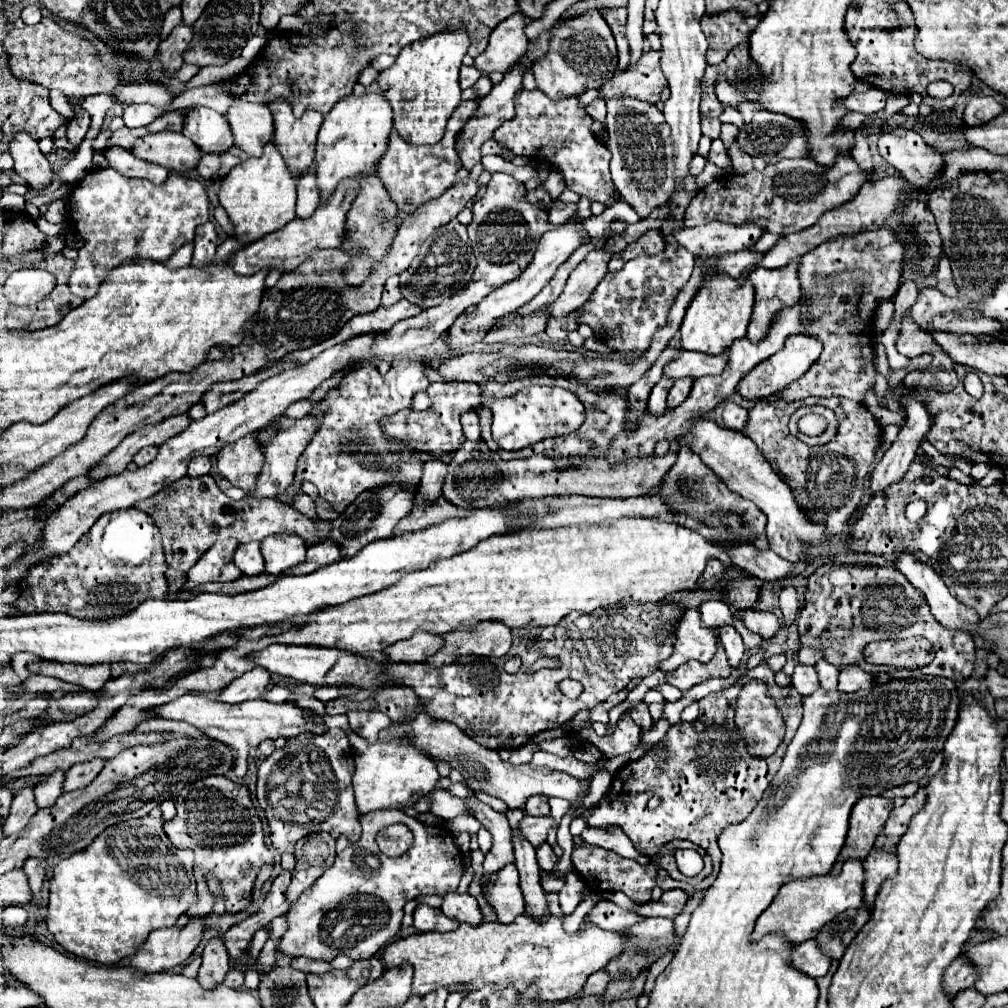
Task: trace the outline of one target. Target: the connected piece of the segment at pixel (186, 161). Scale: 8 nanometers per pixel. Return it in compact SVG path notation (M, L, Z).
M157 132L135 140L133 156L139 160L165 166L173 172L189 172L197 166L203 152L177 132Z

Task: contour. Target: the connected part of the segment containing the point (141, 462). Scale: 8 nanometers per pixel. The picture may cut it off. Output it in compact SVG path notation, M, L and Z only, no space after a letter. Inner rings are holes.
M147 446L147 448L143 448L141 452L137 452L135 454L135 458L133 458L133 462L137 464L137 466L145 466L145 464L149 464L151 460L155 460L155 456L159 454L159 450L155 448L155 446Z

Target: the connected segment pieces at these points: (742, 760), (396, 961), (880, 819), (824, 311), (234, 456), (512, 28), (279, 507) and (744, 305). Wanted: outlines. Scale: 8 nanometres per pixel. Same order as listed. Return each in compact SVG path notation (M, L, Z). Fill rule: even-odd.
M737 686L715 696L715 704L709 704L701 718L695 722L681 722L671 726L665 736L667 748L661 756L667 762L665 768L657 766L657 756L645 754L613 774L613 782L603 798L581 814L587 826L603 830L621 828L633 842L635 850L649 858L657 858L661 846L675 838L691 840L713 858L711 876L717 876L721 864L721 850L717 846L719 832L723 832L727 824L737 824L749 816L749 812L761 800L767 784L771 782L771 776L775 776L779 770L783 752L765 758L765 762L761 762L761 758L751 758L745 744L737 736L737 730L725 728L727 720L733 720ZM735 778L737 786L747 792L735 792ZM651 796L661 800L655 810L647 808Z
M517 916L511 924L483 922L477 928L469 924L461 924L455 932L447 932L447 934L425 932L425 934L413 934L413 936L395 940L393 944L387 944L387 948L383 948L383 962L385 962L385 968L397 968L403 964L413 966L411 994L415 996L427 996L439 986L447 988L449 992L455 992L457 984L463 986L465 994L491 984L497 988L511 986L519 990L519 996L523 996L529 986L537 986L537 994L531 1000L539 1000L539 1004L543 1004L543 1002L559 1002L575 996L593 972L601 970L611 958L623 952L623 942L625 938L621 934L601 930L593 924L585 924L583 932L567 934L563 930L563 918L549 916L547 920L537 922L529 916Z
M867 796L855 804L855 808L851 810L851 824L847 830L847 838L835 866L829 872L831 876L837 876L841 872L843 862L847 862L849 858L857 860L867 858L867 852L871 852L871 848L875 846L875 840L881 834L891 810L893 800L883 796Z
M887 228L871 230L871 232L861 232L855 236L837 236L835 240L823 242L819 248L807 252L797 260L797 272L799 272L799 282L801 282L801 292L803 296L811 296L811 306L807 306L807 314L815 316L815 324L807 328L807 336L813 336L823 342L823 352L819 360L789 388L779 392L779 398L785 402L793 400L803 400L809 396L819 396L819 398L831 398L831 396L845 396L855 402L863 402L865 390L869 384L875 382L875 358L873 358L873 346L875 340L871 334L875 334L875 324L873 316L877 306L883 300L889 300L895 296L899 288L899 278L901 278L901 260L903 260L903 246L897 240L897 234Z
M247 434L245 438L227 444L217 454L217 466L219 474L233 486L251 492L251 488L255 488L255 476L259 476L259 468L263 468L263 452L255 444L255 436Z
M513 14L507 20L503 20L491 32L487 50L475 58L473 66L483 74L507 72L527 52L529 40L523 28L523 14Z
M197 476L197 478L181 478L175 484L163 488L163 492L157 492L155 496L147 500L139 500L135 504L141 512L147 512L157 528L161 530L163 546L165 546L165 558L167 564L175 570L187 572L191 566L197 564L201 554L207 552L217 540L223 538L235 538L237 542L261 542L263 538L271 534L297 534L301 538L311 536L327 536L331 530L331 522L325 520L309 520L295 508L279 502L277 498L271 500L231 500L225 496L213 476Z
M709 272L705 276L703 288L693 298L681 324L681 348L697 350L703 354L725 352L735 340L747 336L751 312L753 312L753 286L749 280L745 280L743 286L739 286L739 280Z

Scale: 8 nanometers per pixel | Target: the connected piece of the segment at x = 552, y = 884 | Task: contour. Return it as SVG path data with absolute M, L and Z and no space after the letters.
M541 870L541 872L539 872L539 878L541 878L541 886L543 886L545 894L549 894L549 892L559 892L559 890L565 886L564 878L553 878L551 872L547 872L547 870Z

